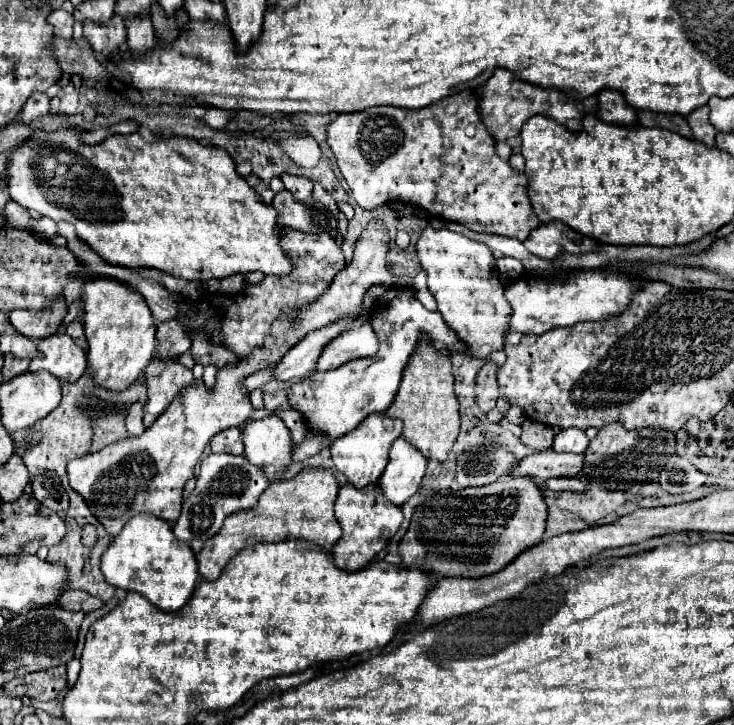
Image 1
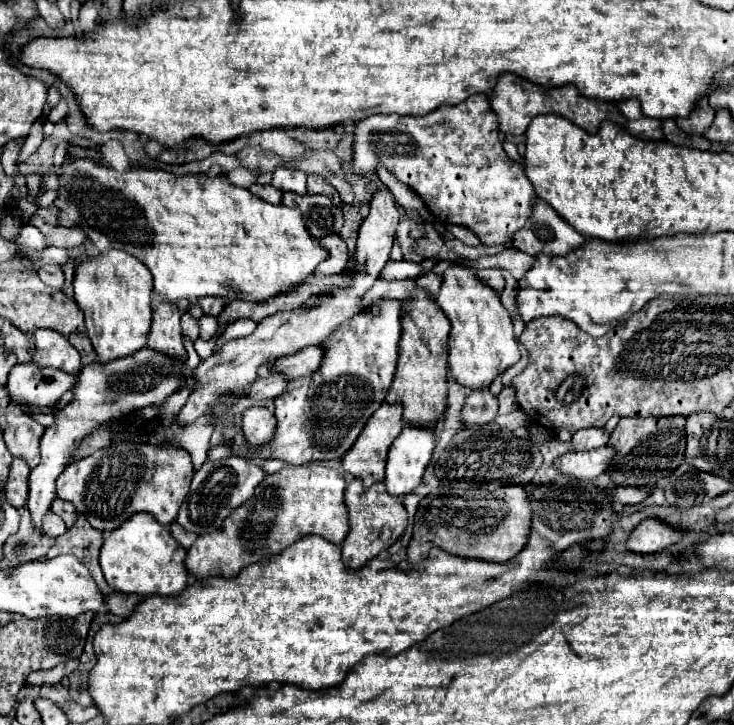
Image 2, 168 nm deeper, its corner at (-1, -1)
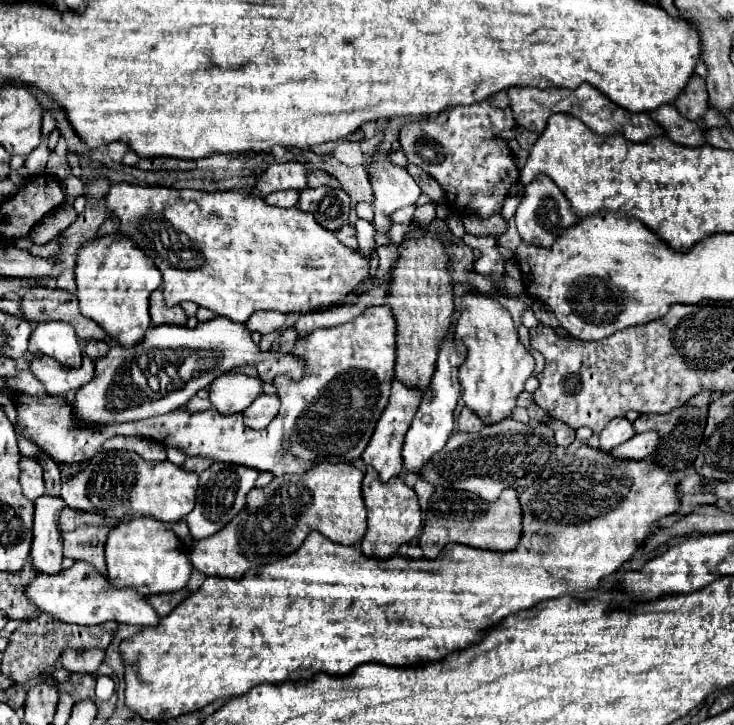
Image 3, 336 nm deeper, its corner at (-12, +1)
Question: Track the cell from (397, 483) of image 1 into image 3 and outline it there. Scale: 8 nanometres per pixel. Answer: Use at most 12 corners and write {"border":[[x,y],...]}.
{"border":[[440,347],[406,433],[406,473],[420,473],[452,435],[464,347]]}

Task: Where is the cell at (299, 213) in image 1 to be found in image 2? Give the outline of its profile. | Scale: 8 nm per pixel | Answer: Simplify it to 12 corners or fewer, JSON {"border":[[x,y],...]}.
{"border":[[283,193],[313,237],[339,233],[343,213],[325,195]]}

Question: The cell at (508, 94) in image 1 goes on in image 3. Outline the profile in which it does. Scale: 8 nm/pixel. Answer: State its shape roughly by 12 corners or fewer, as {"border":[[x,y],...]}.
{"border":[[584,83],[578,89],[508,89],[516,125],[540,133],[570,113],[594,133],[630,141],[662,135]]}

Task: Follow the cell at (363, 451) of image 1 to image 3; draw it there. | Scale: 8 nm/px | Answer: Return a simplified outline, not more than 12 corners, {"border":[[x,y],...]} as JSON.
{"border":[[392,381],[362,461],[380,481],[400,475],[404,435],[422,393]]}

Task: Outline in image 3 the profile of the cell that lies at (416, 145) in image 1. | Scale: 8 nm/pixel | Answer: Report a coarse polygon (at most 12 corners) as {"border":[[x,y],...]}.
{"border":[[510,107],[406,123],[408,163],[458,217],[502,211],[520,179]]}

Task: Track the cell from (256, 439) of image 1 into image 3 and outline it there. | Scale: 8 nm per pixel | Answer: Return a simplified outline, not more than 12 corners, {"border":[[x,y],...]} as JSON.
{"border":[[260,395],[246,411],[244,423],[264,429],[278,415],[278,395]]}

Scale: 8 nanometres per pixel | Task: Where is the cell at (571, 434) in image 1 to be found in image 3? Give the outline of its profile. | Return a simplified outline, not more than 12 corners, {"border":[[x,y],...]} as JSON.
{"border":[[612,419],[600,433],[600,449],[614,449],[634,435],[630,421]]}

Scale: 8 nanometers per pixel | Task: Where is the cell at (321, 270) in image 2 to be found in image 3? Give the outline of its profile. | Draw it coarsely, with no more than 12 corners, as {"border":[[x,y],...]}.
{"border":[[344,225],[336,237],[346,247],[358,247],[356,229]]}

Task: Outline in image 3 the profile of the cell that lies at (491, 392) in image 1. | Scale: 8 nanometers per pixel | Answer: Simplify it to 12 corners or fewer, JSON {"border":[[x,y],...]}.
{"border":[[464,407],[458,419],[460,431],[480,431],[484,423]]}

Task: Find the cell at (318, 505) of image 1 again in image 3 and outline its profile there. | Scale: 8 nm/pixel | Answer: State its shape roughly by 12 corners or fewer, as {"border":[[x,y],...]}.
{"border":[[316,463],[250,491],[228,527],[190,553],[242,579],[310,531],[354,545],[362,471]]}

